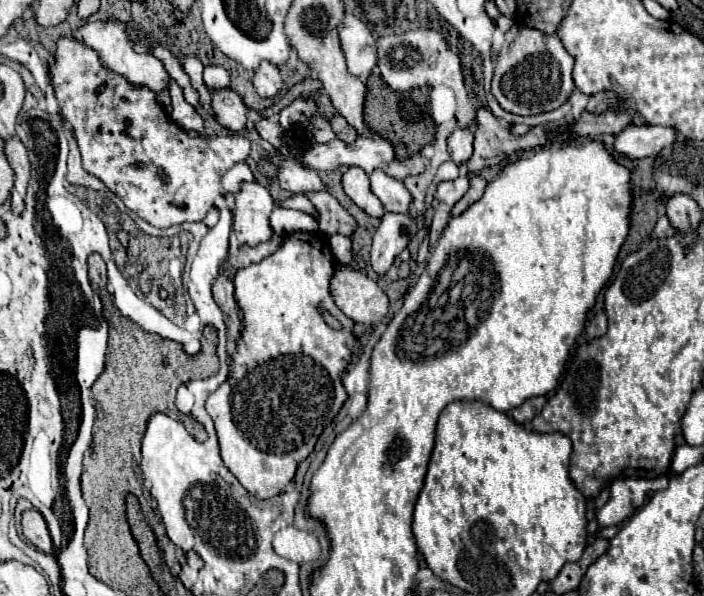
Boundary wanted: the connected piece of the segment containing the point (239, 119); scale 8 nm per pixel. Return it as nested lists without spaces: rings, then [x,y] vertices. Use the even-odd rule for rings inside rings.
[[[230,88],[212,92],[212,110],[216,114],[216,120],[228,130],[234,130],[234,132],[246,130],[248,106],[244,104],[242,96],[232,92]]]

